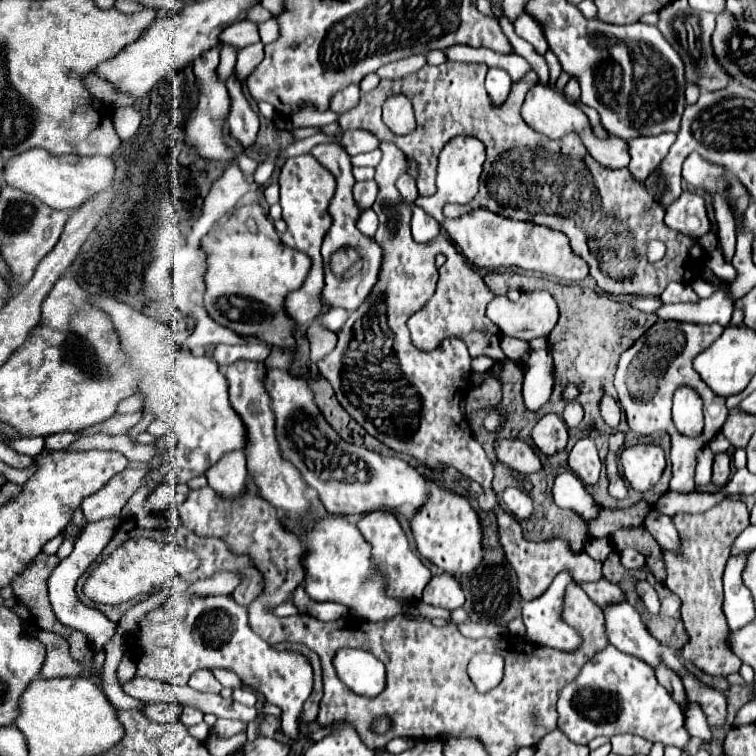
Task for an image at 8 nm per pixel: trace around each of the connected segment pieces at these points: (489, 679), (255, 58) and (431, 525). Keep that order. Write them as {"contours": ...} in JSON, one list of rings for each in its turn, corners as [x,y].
{"contours":[[[[477,653],[467,667],[476,689],[485,693],[495,688],[503,677],[504,659],[498,654]]],[[[262,43],[256,45],[248,45],[246,49],[242,49],[238,53],[238,63],[236,63],[236,75],[240,79],[246,79],[262,61]]],[[[428,477],[426,481],[430,483],[428,501],[424,501],[424,505],[414,513],[410,521],[416,549],[424,559],[448,573],[470,573],[482,561],[482,527],[478,523],[478,515],[474,513],[466,497],[452,493],[450,489],[438,485]]]]}

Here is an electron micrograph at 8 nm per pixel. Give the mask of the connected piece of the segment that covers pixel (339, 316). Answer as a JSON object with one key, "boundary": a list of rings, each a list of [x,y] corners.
{"boundary":[[[332,309],[332,311],[326,311],[320,315],[322,327],[326,327],[328,331],[332,331],[336,335],[342,329],[342,325],[346,323],[346,319],[348,319],[348,311],[344,311],[344,309]]]}

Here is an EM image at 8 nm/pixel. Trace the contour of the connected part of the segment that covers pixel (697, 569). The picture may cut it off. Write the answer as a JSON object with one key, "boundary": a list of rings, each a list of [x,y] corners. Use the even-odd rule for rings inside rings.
{"boundary":[[[728,497],[703,513],[672,515],[672,523],[680,533],[680,549],[664,551],[664,565],[668,573],[664,584],[682,601],[682,621],[688,633],[688,643],[682,647],[680,657],[694,663],[700,671],[708,675],[728,675],[738,671],[742,665],[742,661],[726,645],[730,629],[722,613],[722,573],[730,557],[732,541],[740,531],[750,525],[748,519],[750,513],[746,504],[738,499],[734,500],[732,515],[732,499]]]}

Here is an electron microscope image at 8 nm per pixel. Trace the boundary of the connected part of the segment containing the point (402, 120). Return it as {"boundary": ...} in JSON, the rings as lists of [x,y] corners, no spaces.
{"boundary":[[[392,95],[382,105],[382,121],[396,135],[412,133],[416,127],[414,111],[404,95]]]}

